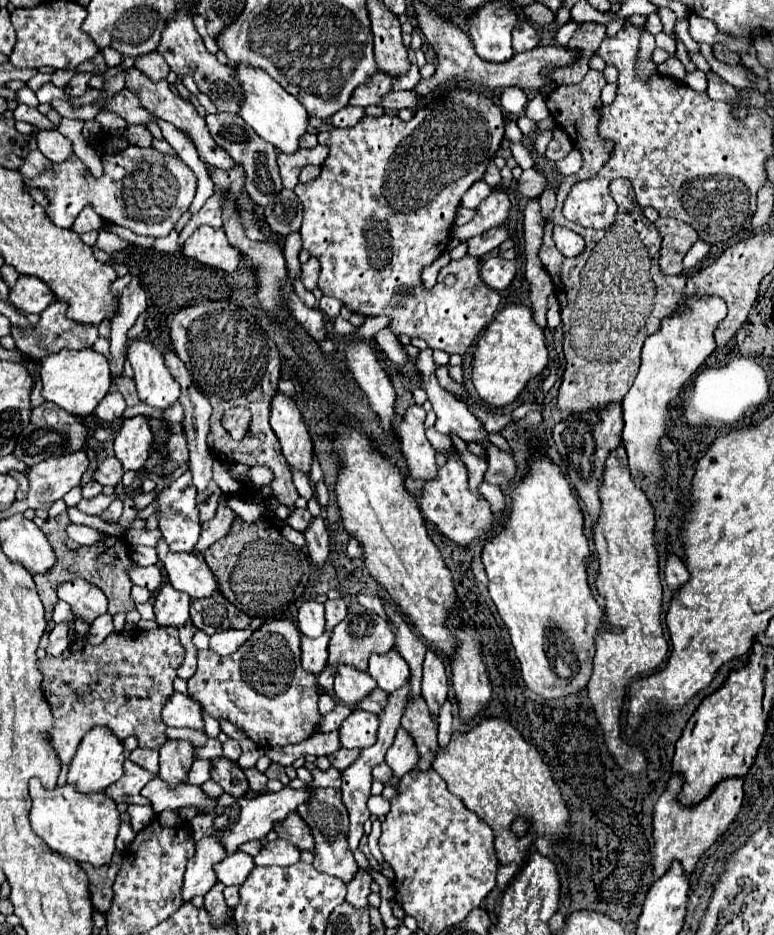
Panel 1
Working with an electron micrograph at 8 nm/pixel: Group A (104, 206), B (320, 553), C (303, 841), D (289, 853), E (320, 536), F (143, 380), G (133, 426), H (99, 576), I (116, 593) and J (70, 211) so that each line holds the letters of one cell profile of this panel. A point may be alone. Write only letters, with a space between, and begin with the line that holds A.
A J
B E
C
D
F
G
H I

